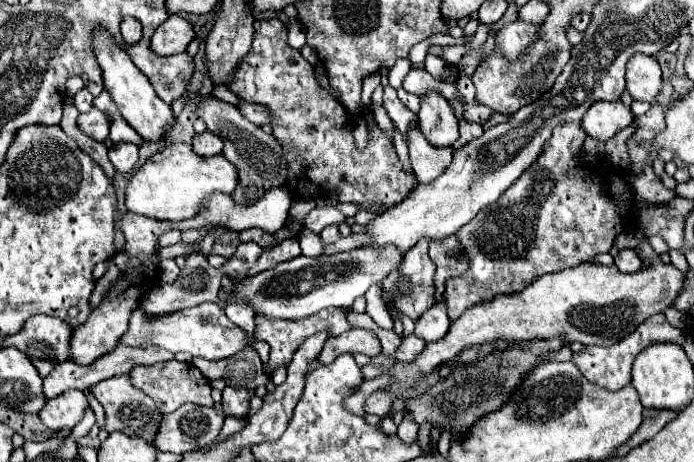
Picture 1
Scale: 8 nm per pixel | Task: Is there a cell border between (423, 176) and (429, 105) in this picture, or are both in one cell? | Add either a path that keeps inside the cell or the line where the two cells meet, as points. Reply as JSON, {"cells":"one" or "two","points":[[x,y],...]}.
{"cells":"two","points":[[416,123],[420,126],[421,132],[425,135],[425,140],[429,141],[429,144],[435,145],[437,148],[451,147]]}

